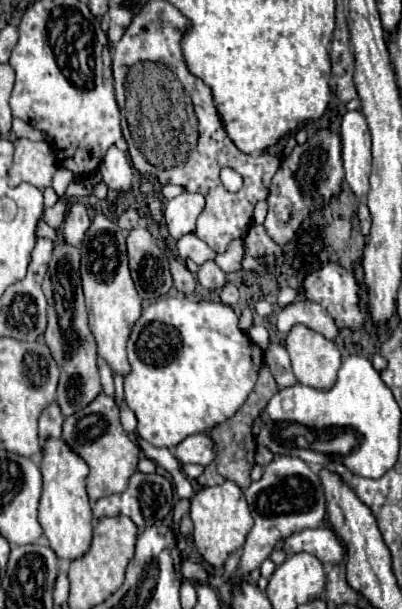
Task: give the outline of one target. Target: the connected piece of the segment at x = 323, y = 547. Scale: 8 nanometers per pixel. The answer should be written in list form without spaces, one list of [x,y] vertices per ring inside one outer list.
[[[328,527],[318,529],[304,529],[300,533],[294,533],[284,543],[286,555],[296,555],[300,551],[316,555],[322,563],[338,565],[344,561],[344,547],[338,539],[338,535]]]

